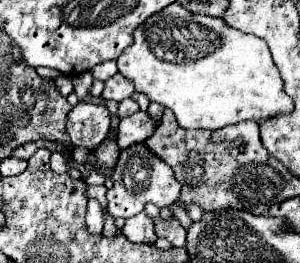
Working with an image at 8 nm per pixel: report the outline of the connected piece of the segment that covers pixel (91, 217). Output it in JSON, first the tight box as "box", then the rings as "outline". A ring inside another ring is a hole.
{"box":[86,199,104,235],"outline":[[[90,199],[88,201],[88,211],[86,211],[86,229],[94,235],[102,233],[102,227],[104,227],[104,217],[102,217],[102,211],[100,211],[100,203],[96,199]]]}

